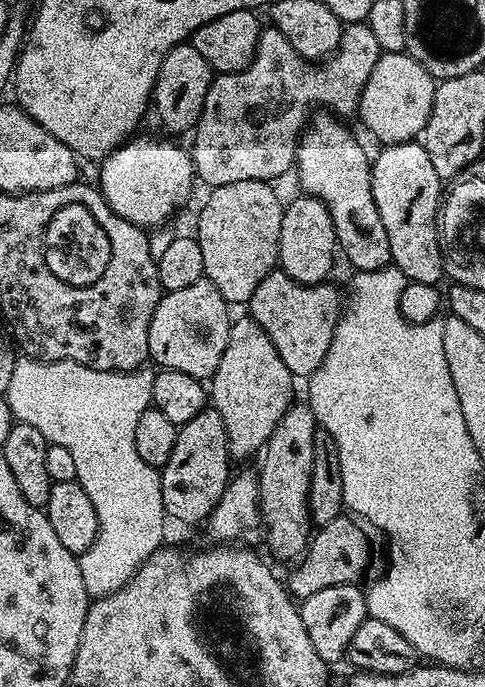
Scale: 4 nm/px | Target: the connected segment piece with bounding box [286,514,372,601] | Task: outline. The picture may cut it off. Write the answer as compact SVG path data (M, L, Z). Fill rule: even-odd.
M342 514L338 518L334 518L334 522L323 525L311 537L306 551L299 557L298 563L300 565L289 574L288 580L286 579L289 593L297 601L302 601L310 598L310 594L314 594L318 590L326 590L326 586L354 584L363 581L364 571L367 570L368 563L372 560L372 552L368 549L367 534L369 535L348 514Z

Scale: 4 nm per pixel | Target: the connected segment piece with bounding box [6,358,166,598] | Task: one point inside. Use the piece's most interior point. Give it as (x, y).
(93, 414)

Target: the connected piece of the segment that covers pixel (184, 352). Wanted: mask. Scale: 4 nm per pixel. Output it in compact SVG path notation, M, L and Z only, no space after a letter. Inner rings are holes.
M206 278L183 290L164 292L154 310L154 318L150 318L148 355L151 363L207 381L218 370L218 362L222 362L222 353L230 338L234 316L228 312L231 312L230 306Z

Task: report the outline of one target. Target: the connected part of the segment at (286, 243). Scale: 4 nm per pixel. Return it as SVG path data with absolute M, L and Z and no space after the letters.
M297 195L297 200L287 201L282 214L282 230L278 238L279 271L299 284L322 284L329 279L328 271L338 258L334 222L330 210L318 197Z

